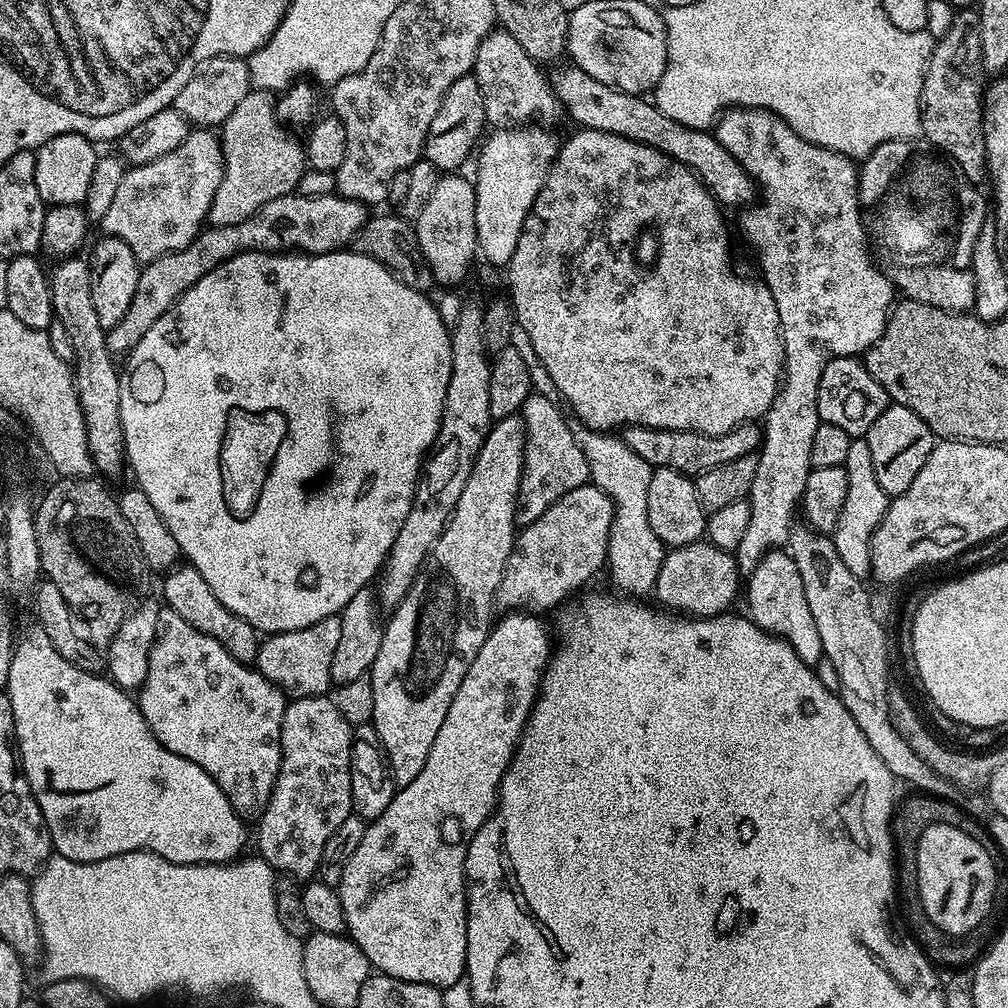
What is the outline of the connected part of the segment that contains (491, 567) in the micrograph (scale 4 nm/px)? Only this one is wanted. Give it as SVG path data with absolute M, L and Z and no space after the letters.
M519 415L507 416L495 421L488 429L486 438L482 442L482 450L478 450L478 458L470 470L470 478L466 478L466 487L462 489L462 494L458 498L458 506L452 511L452 517L442 530L442 534L434 542L434 546L429 550L420 572L414 578L410 590L400 599L399 604L391 609L389 618L384 624L384 637L378 650L378 658L374 658L372 663L372 685L374 686L374 714L371 725L376 730L376 738L388 762L388 769L392 771L392 780L398 786L403 786L414 782L418 778L418 773L422 771L422 766L426 766L426 758L430 754L430 746L434 746L434 738L438 735L442 721L446 718L446 710L450 710L450 702L454 702L454 694L458 694L458 686L462 686L462 678L466 678L466 670L470 670L470 662L478 655L478 650L482 650L482 642L486 642L489 631L494 623L492 608L496 591L502 582L502 570L506 566L506 558L510 558L512 545L516 542L518 535L518 495L520 492L520 471L524 468L524 421Z

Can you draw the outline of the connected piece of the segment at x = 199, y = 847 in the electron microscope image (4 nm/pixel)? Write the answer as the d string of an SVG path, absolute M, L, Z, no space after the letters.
M33 626L24 637L15 641L12 649L12 661L10 662L9 678L6 691L10 698L10 706L14 714L14 726L16 727L16 742L18 745L18 763L28 779L30 790L42 810L42 818L48 827L48 833L52 839L52 847L55 855L65 856L74 862L98 862L106 858L114 858L118 854L130 854L131 852L153 852L170 862L179 864L227 864L239 857L244 848L244 843L249 843L250 832L247 832L245 821L236 813L234 806L226 798L226 794L194 762L166 750L158 738L150 730L146 718L140 712L139 703L132 700L125 689L112 683L107 675L88 672L80 668L74 662L67 661L51 645L49 638L39 626Z

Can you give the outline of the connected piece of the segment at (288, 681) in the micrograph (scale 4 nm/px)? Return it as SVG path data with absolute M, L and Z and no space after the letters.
M339 615L322 618L322 622L314 622L314 626L289 632L273 632L261 639L254 667L289 697L323 696L333 687L330 666L341 638L342 622Z

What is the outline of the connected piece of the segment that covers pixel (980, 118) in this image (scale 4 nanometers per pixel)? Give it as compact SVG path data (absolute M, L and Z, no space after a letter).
M957 11L954 26L946 38L935 41L928 69L924 71L924 85L920 99L920 126L922 136L933 149L939 150L956 163L959 175L977 186L985 183L988 171L986 138L984 137L984 106L986 97L986 73L982 66L982 30L979 11Z

